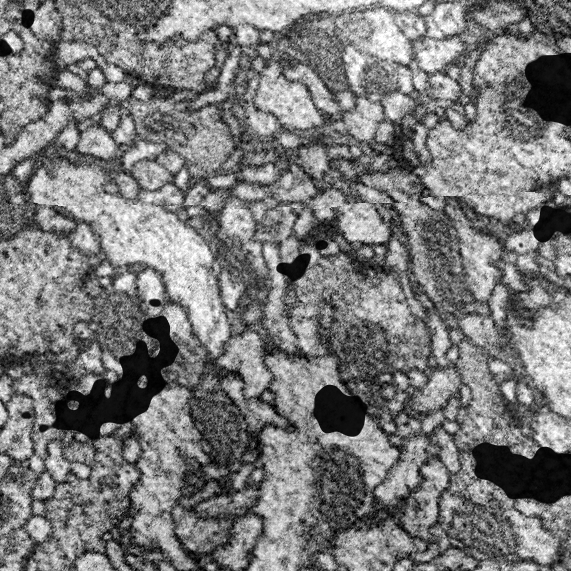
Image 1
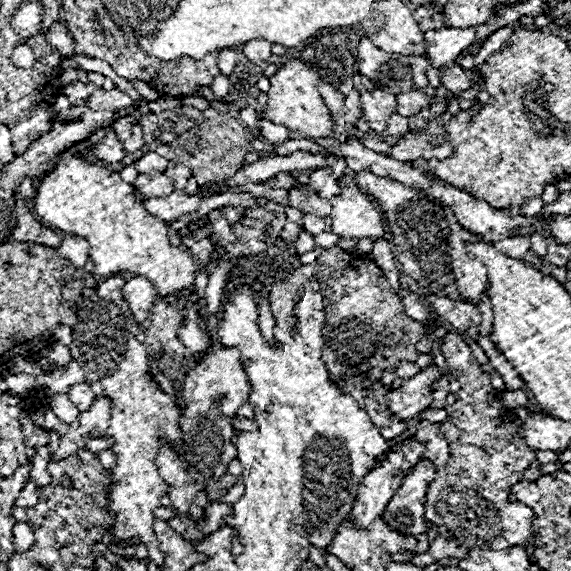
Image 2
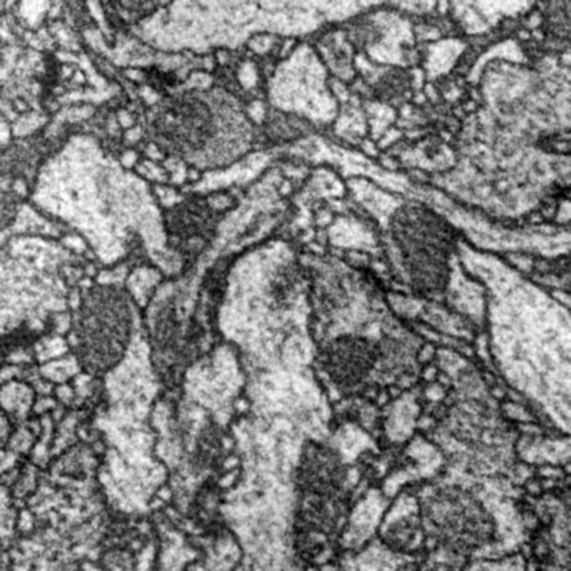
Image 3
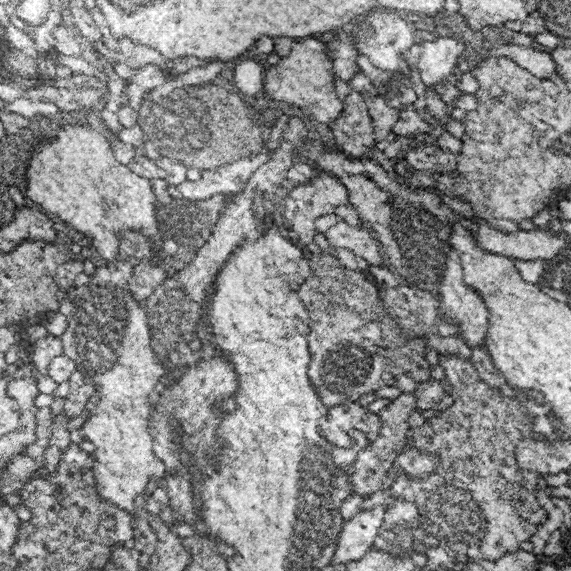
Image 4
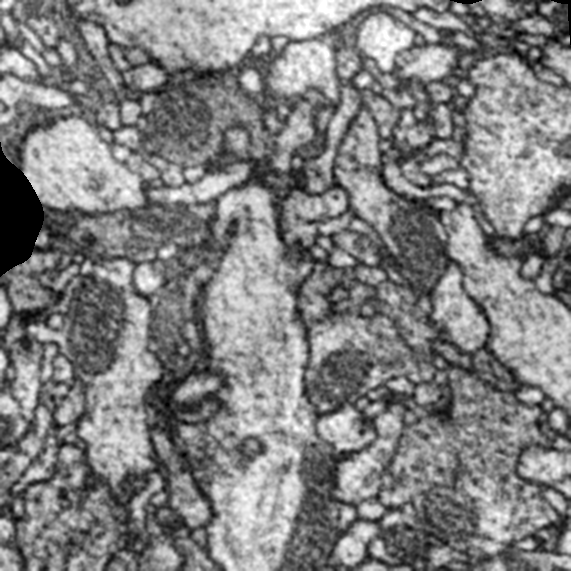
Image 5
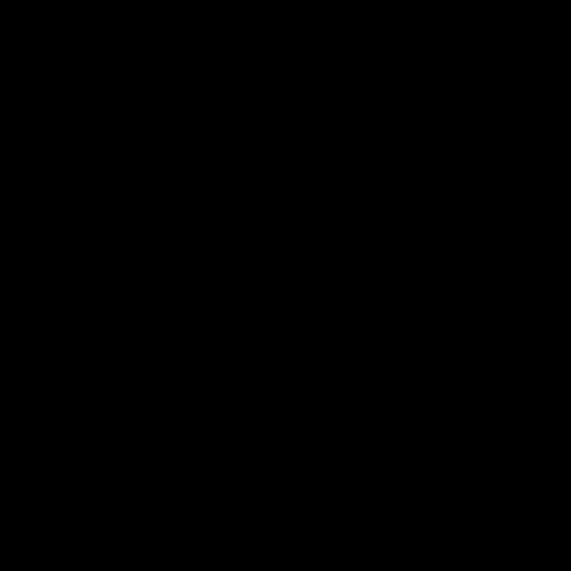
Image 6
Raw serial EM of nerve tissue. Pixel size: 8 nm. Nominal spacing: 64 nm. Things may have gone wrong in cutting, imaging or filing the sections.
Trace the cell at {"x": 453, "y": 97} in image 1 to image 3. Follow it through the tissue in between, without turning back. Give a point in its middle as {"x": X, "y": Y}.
{"x": 449, "y": 90}

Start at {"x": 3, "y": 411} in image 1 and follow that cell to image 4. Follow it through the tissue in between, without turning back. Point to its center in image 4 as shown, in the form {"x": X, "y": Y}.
{"x": 0, "y": 419}

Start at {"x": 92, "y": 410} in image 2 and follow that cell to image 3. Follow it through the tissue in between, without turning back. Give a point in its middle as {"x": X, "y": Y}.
{"x": 66, "y": 436}

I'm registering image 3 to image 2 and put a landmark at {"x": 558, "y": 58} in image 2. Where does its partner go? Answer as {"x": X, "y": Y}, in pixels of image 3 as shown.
{"x": 556, "y": 68}

